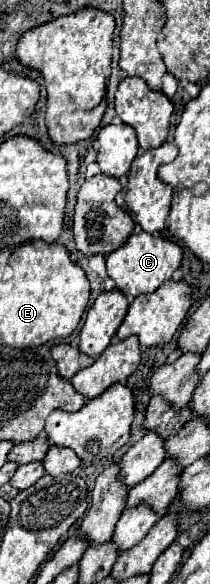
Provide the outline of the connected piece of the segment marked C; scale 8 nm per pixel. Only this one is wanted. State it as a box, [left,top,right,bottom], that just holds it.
[106,231,182,297]

